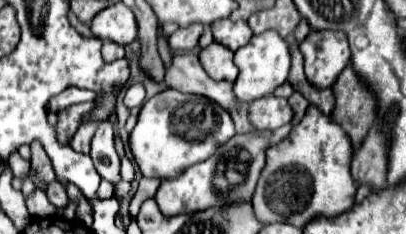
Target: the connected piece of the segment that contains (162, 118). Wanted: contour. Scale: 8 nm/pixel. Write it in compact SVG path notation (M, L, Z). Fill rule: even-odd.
M167 88L143 104L137 126L129 134L129 148L143 176L167 180L177 178L185 168L207 160L219 146L233 138L233 134L235 128L231 114L223 106L205 96L183 94Z

